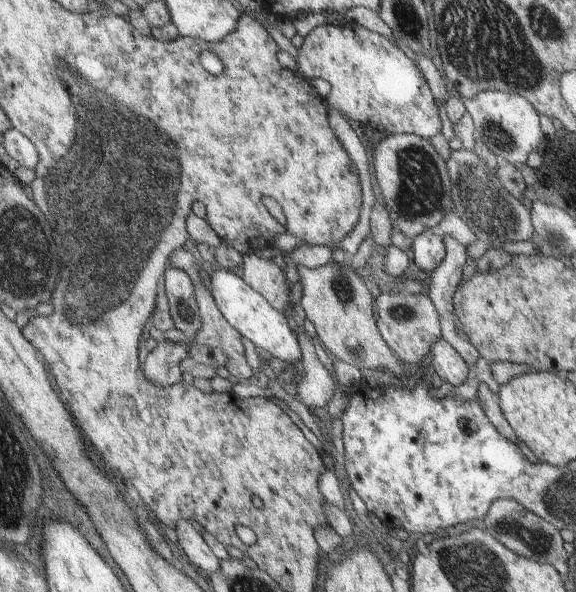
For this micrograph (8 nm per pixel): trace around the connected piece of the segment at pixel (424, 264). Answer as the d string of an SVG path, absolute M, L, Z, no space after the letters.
M422 231L411 239L410 261L422 272L432 272L445 255L445 246L435 234Z

